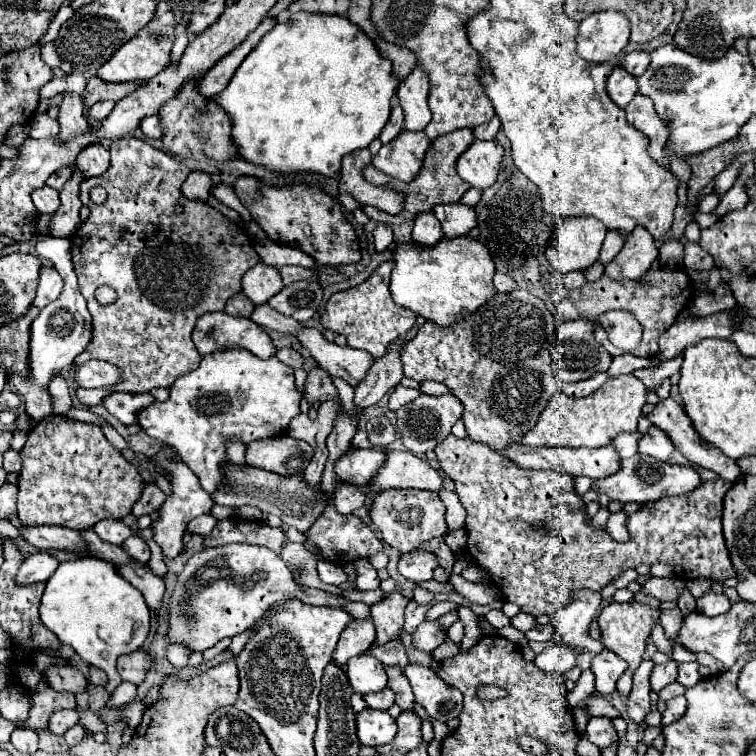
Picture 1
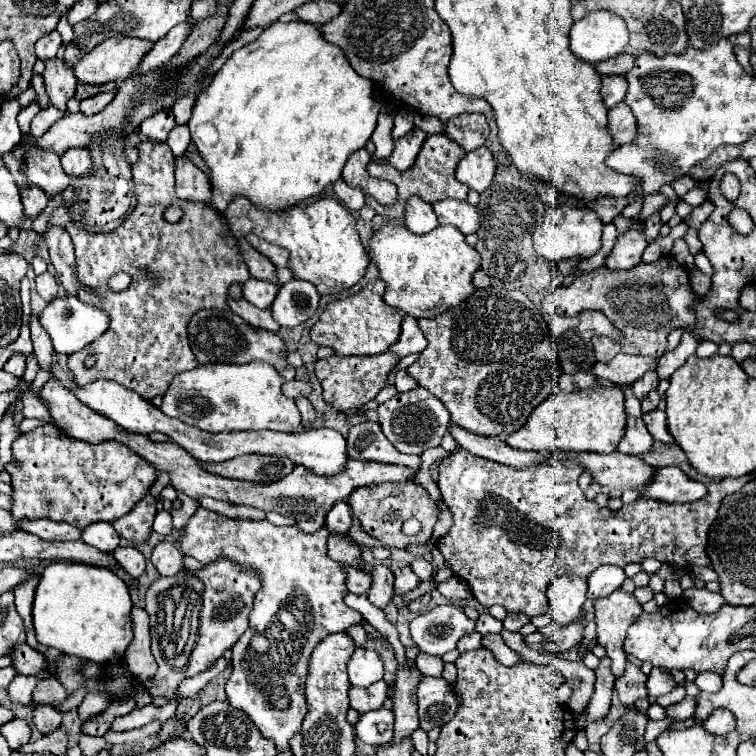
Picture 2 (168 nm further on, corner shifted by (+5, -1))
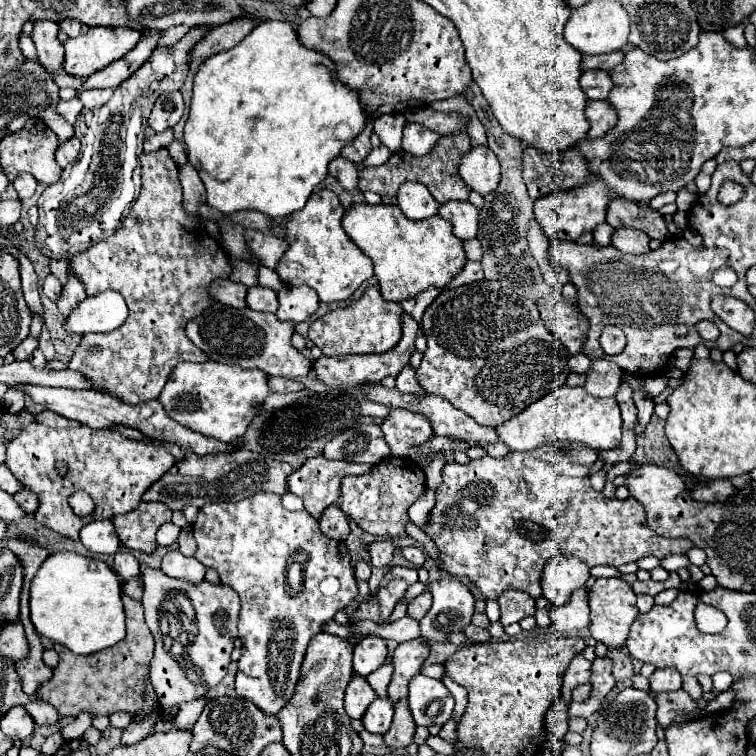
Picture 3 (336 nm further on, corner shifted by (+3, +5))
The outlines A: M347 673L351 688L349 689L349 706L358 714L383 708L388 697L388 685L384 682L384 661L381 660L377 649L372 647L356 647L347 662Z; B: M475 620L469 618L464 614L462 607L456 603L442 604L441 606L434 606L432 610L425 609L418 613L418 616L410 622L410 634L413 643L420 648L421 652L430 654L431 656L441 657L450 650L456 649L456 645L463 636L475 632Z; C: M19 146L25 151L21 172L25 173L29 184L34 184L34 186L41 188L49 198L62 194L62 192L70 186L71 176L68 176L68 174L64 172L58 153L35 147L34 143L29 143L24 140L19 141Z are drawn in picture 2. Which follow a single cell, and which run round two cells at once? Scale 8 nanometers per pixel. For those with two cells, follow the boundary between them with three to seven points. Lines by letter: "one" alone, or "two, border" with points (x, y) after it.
A: two, border (381, 680), (378, 679), (364, 687), (351, 686)
B: one
C: one

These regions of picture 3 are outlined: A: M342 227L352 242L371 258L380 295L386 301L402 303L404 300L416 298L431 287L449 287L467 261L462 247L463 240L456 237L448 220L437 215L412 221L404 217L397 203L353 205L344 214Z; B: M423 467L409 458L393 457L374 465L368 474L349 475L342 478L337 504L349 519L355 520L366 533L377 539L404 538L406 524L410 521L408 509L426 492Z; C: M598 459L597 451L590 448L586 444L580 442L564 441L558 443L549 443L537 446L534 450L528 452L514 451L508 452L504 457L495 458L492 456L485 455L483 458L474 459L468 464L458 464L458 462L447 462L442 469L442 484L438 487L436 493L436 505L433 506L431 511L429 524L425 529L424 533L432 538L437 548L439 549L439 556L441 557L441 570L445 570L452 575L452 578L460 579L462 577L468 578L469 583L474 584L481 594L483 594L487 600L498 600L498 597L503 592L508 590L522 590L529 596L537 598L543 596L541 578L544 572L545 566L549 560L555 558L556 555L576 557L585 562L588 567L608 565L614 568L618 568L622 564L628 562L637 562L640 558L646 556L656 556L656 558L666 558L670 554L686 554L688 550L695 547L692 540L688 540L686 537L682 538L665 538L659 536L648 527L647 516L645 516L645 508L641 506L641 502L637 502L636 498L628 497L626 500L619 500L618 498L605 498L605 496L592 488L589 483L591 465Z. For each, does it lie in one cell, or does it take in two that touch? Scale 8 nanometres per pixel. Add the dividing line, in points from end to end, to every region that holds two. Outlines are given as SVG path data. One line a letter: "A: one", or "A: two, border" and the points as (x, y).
A: one
B: one
C: one

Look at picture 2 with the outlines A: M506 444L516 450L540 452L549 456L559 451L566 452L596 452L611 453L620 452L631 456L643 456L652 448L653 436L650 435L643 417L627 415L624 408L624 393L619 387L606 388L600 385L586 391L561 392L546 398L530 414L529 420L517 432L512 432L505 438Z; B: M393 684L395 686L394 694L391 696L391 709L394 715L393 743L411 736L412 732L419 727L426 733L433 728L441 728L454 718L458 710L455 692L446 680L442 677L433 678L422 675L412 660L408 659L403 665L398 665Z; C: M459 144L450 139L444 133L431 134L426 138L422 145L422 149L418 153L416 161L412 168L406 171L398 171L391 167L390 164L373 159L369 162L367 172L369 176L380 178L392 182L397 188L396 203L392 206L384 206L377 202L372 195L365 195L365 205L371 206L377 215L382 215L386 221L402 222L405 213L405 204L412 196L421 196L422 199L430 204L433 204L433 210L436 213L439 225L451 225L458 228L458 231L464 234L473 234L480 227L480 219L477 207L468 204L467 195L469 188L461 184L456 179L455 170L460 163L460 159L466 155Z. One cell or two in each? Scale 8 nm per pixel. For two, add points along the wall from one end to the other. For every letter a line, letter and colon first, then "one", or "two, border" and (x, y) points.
A: two, border (627, 415), (623, 435), (617, 443), (617, 450)
B: two, border (423, 675), (417, 683), (415, 692), (419, 726)
C: two, border (466, 200), (447, 197), (433, 204)

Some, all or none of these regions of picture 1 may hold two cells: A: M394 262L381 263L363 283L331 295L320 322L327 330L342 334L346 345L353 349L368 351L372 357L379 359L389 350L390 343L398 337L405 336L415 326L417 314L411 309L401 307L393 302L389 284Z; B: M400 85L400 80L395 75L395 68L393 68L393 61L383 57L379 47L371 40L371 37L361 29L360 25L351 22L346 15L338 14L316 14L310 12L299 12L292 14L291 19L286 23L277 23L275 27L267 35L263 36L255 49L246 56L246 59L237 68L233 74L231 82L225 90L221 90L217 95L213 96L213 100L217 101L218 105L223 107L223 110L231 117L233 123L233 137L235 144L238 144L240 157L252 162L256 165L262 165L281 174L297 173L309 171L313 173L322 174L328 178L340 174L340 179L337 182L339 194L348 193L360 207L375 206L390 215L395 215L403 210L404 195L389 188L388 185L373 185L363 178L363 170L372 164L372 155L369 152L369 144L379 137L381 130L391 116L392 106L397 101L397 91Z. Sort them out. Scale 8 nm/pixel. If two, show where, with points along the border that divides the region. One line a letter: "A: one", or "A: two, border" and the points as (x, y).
A: one
B: two, border (366, 148), (363, 147), (347, 153), (341, 159), (339, 172)

